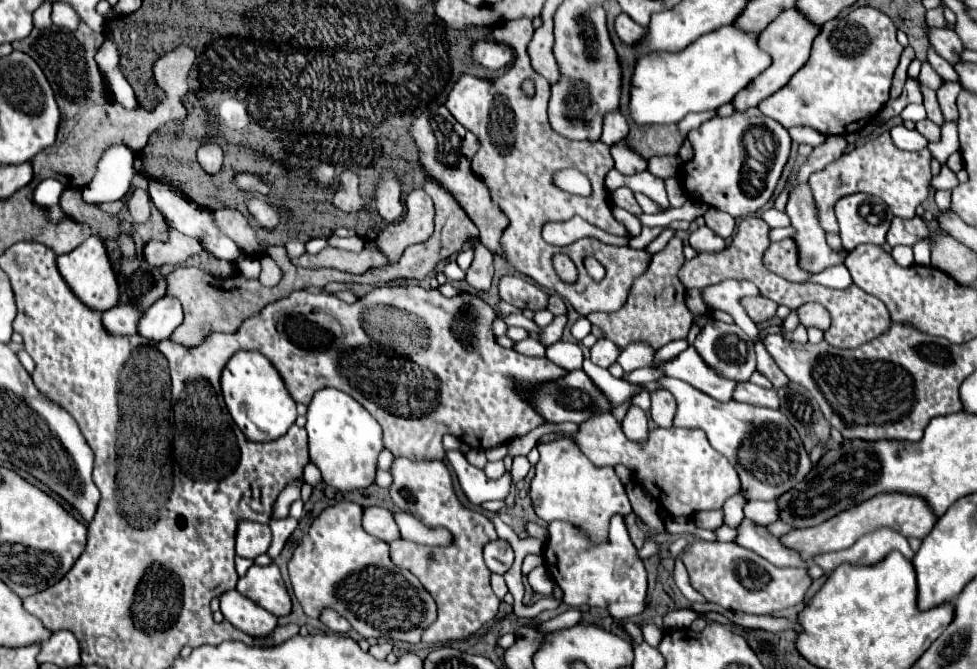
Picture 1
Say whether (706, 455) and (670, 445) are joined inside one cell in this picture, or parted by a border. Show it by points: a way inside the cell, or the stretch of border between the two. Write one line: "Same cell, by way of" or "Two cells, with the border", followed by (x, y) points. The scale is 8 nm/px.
Same cell, by way of (705, 458), (688, 446)

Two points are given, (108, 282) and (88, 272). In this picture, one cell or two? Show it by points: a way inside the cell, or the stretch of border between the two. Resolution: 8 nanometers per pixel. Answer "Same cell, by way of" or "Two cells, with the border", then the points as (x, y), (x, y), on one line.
Same cell, by way of (98, 282)

